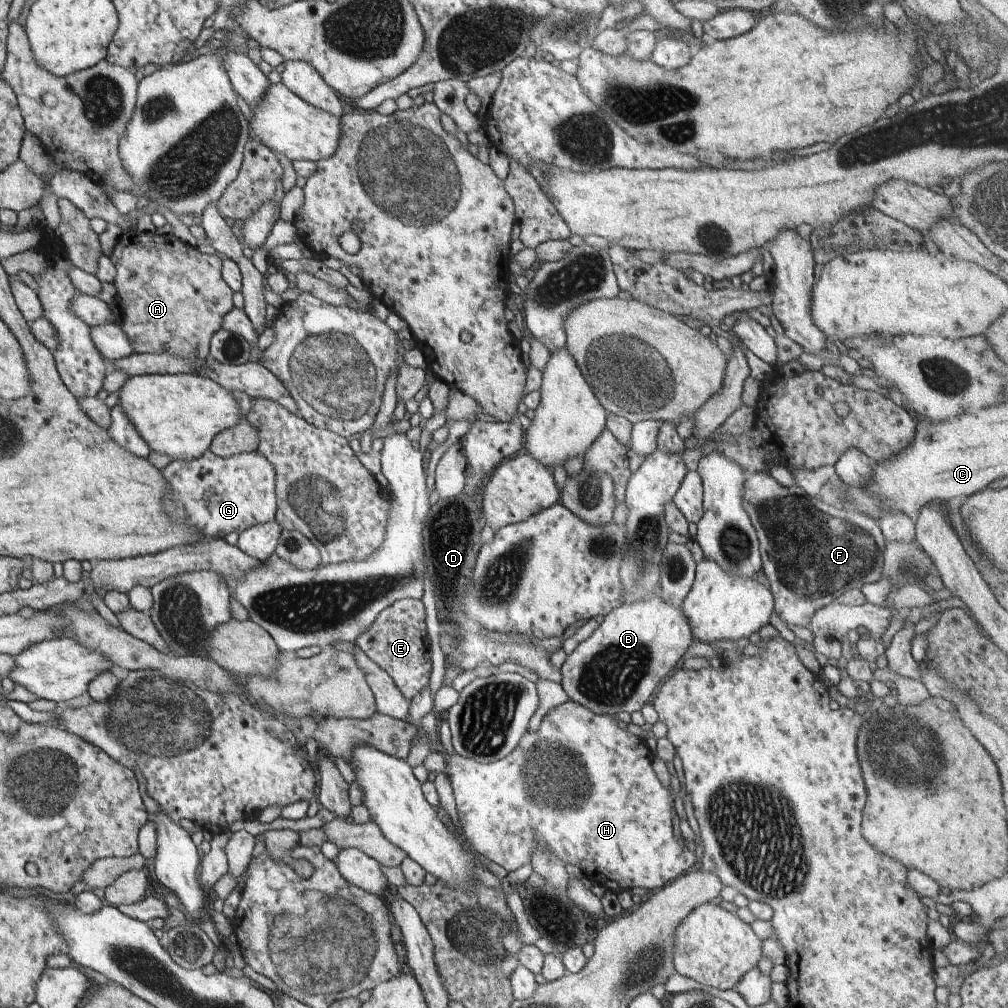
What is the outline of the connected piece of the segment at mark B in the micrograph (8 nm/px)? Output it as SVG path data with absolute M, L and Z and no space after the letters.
M659 591L646 600L622 604L578 647L561 668L566 695L598 715L640 711L659 686L677 670L678 662L694 642L692 628L681 608L664 602Z

